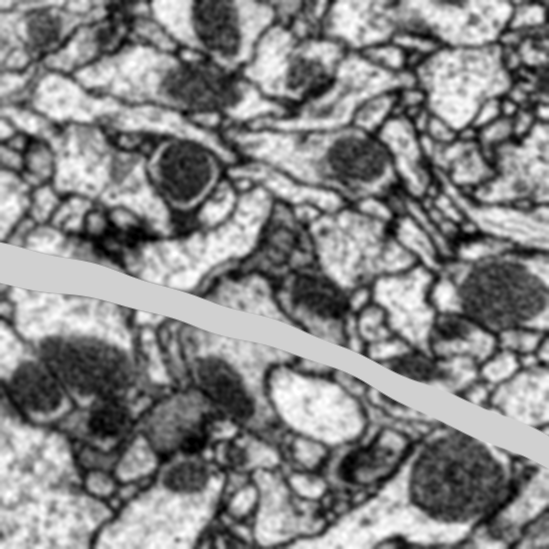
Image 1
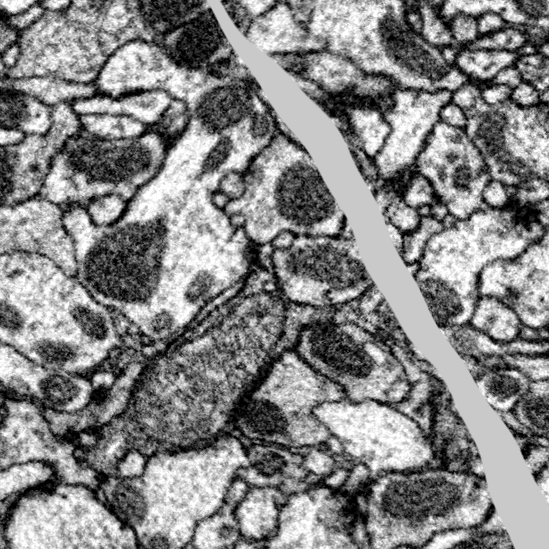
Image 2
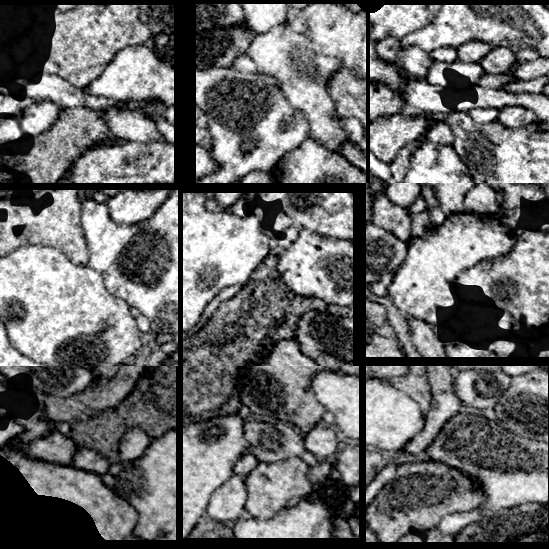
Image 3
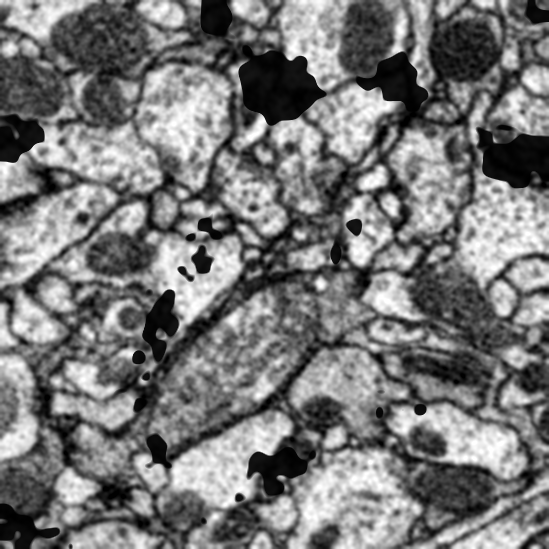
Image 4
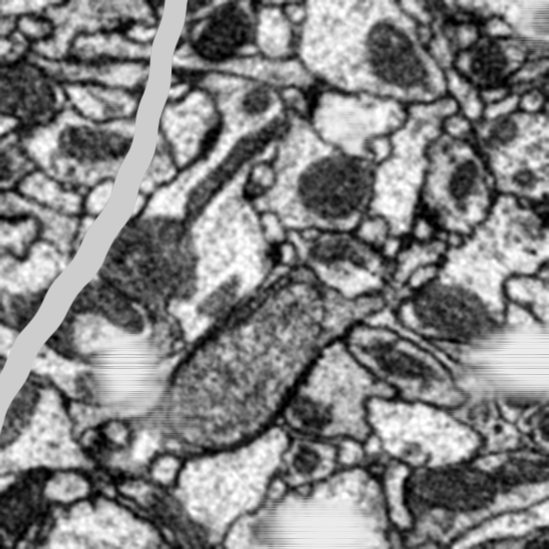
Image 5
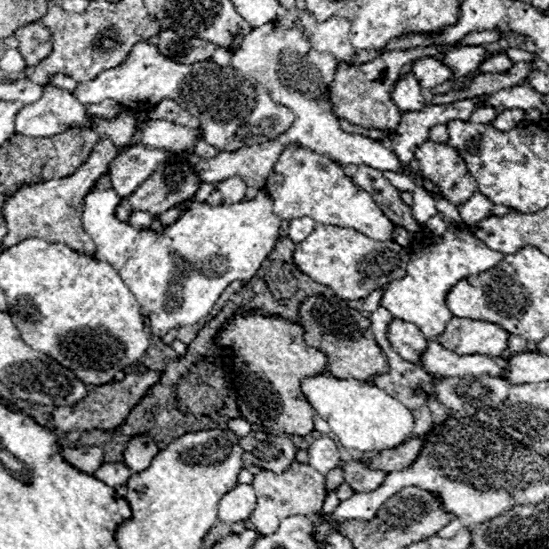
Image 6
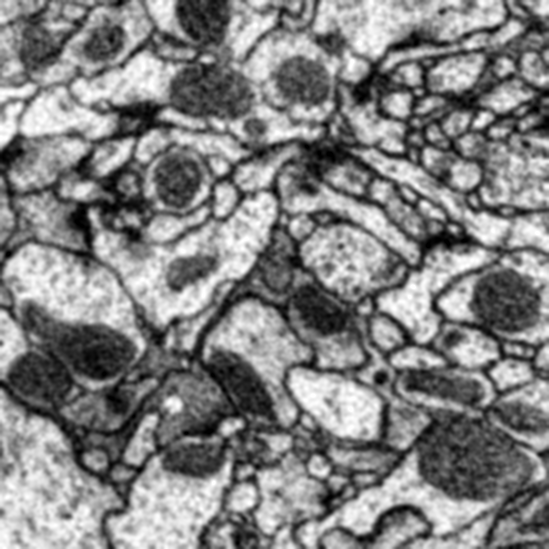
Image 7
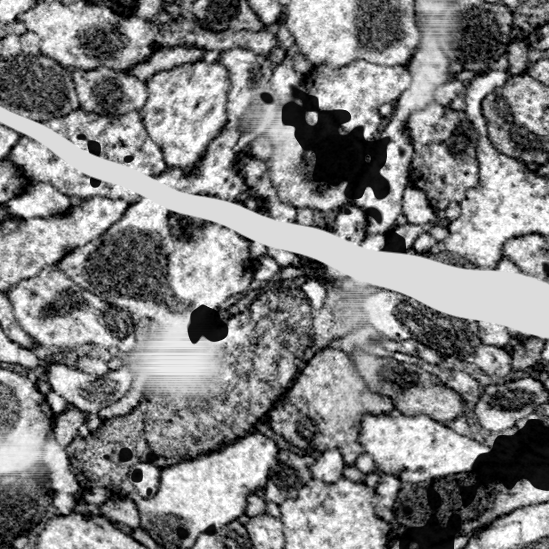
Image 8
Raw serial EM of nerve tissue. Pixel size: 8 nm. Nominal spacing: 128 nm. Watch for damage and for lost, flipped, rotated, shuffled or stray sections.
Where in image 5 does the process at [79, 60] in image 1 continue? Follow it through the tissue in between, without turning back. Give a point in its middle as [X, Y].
[110, 6]

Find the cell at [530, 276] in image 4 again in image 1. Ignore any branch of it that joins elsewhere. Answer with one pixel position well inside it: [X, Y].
[536, 292]

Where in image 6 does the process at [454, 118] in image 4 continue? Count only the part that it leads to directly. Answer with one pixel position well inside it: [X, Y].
[439, 134]

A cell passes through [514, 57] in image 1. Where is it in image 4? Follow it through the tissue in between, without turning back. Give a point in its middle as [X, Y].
[466, 49]

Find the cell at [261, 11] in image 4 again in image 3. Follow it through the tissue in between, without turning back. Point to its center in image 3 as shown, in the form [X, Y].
[304, 76]

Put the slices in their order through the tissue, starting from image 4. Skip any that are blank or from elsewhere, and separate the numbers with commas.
4, 8, 5, 2, 3, 6, 7, 1

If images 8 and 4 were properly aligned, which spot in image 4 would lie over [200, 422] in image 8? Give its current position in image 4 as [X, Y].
[206, 406]

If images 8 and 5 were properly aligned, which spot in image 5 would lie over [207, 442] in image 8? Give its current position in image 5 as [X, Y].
[233, 434]

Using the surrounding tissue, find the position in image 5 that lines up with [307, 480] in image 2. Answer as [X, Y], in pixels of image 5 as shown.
[335, 477]

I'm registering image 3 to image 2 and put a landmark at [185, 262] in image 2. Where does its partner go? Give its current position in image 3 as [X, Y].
[191, 258]

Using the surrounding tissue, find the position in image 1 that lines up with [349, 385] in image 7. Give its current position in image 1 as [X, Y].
[346, 395]

